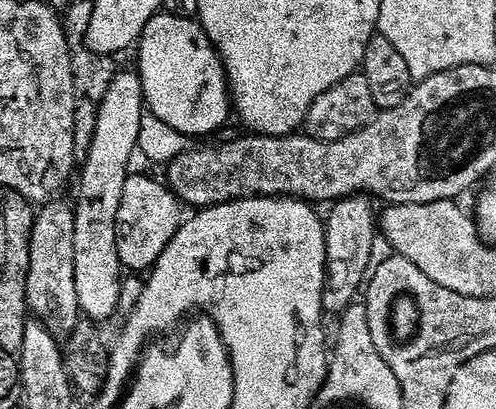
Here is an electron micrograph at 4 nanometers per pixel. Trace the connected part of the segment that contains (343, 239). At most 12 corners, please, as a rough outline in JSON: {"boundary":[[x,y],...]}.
{"boundary":[[367,194],[326,215],[322,305],[339,317],[370,275],[378,211]]}

